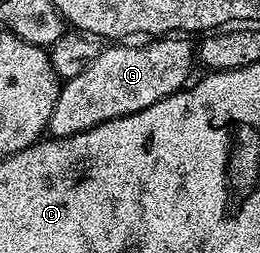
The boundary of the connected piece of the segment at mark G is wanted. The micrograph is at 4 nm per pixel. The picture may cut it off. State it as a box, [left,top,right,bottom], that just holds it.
[47,36,194,138]

